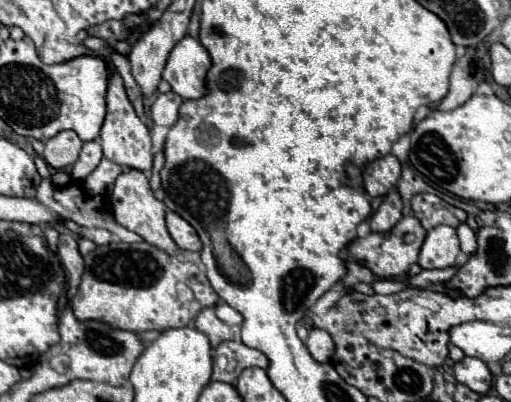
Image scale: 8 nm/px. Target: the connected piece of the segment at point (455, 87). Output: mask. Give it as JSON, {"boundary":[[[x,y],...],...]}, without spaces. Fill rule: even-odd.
{"boundary":[[[468,49],[468,53],[452,67],[452,75],[450,75],[450,91],[448,95],[442,99],[440,107],[442,111],[452,111],[454,107],[460,107],[462,103],[466,103],[466,99],[472,97],[472,93],[476,91],[478,81],[482,79],[482,73],[478,71],[478,79],[470,79],[470,75],[466,75],[466,67],[470,67],[470,59],[472,59],[474,51]]]}

